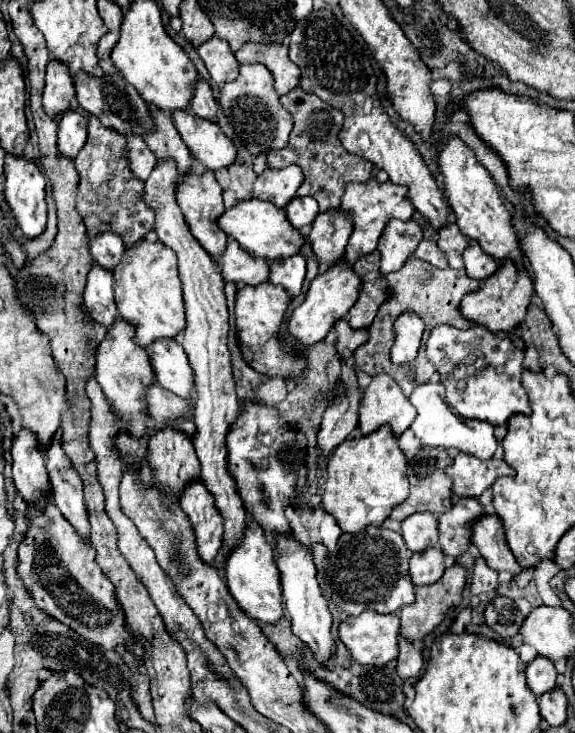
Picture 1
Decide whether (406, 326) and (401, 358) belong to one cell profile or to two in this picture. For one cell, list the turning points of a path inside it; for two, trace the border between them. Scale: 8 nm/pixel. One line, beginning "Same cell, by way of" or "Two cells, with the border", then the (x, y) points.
Same cell, by way of (403, 342)

